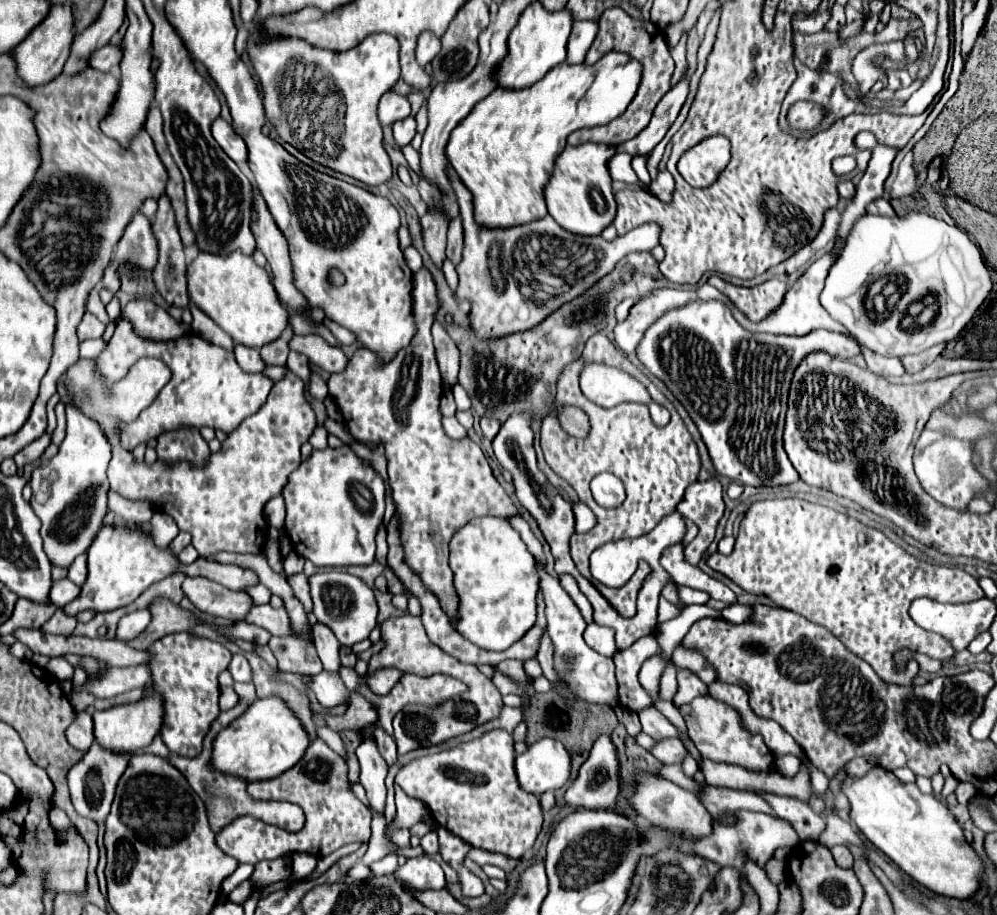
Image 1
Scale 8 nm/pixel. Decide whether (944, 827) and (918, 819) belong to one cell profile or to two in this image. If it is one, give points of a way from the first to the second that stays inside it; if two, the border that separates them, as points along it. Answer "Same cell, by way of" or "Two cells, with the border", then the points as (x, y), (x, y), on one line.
Same cell, by way of (931, 825)

